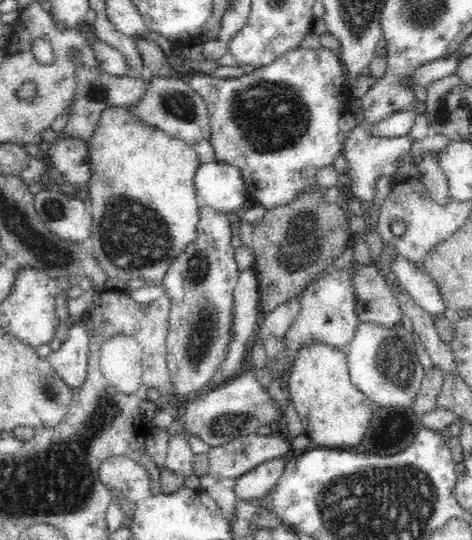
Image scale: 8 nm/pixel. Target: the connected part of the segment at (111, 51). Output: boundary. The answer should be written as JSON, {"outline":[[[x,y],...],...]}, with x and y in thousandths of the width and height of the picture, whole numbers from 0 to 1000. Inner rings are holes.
{"outline":[[[176,37],[167,48],[169,63],[176,63],[178,70],[195,80],[195,96],[210,117],[210,126],[233,141],[269,143],[271,115],[267,115],[265,104],[250,91],[203,70],[197,65],[197,52],[191,48],[182,37]]]}

